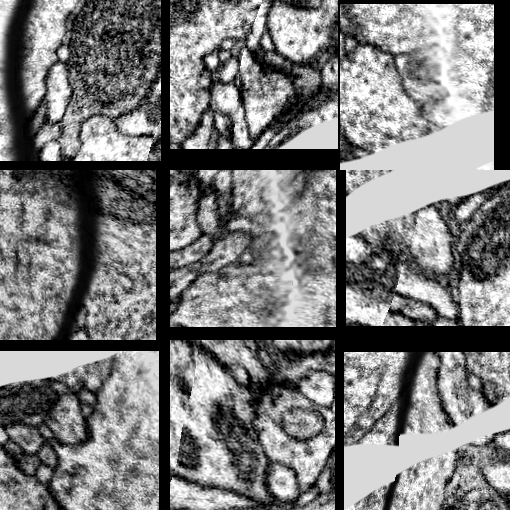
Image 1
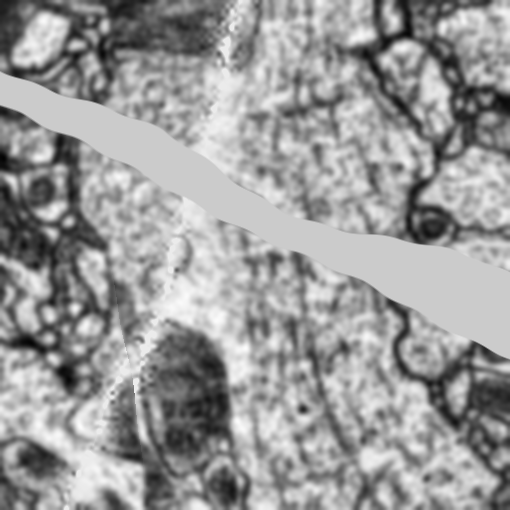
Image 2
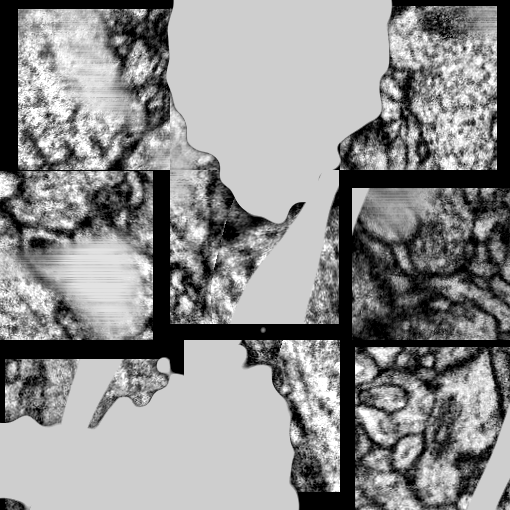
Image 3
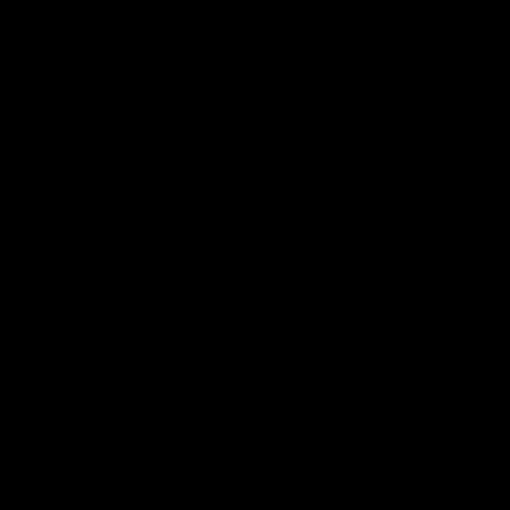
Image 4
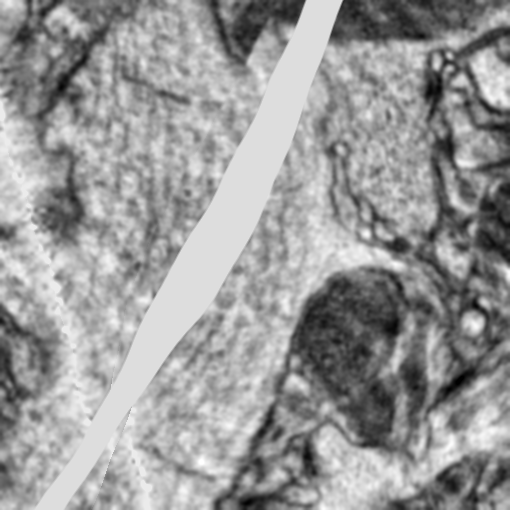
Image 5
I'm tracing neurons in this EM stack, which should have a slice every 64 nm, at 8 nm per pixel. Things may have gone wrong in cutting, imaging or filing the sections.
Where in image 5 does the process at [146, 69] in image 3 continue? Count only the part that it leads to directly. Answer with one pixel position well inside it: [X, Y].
[26, 358]

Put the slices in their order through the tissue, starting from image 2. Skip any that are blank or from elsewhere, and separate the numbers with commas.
2, 5, 1, 3

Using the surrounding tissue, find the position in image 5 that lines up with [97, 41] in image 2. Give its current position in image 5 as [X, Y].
[443, 77]

